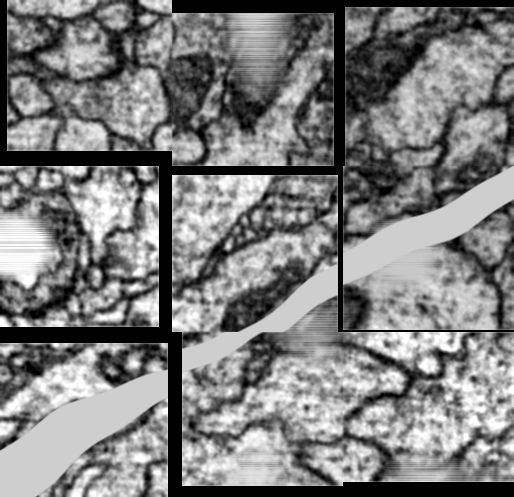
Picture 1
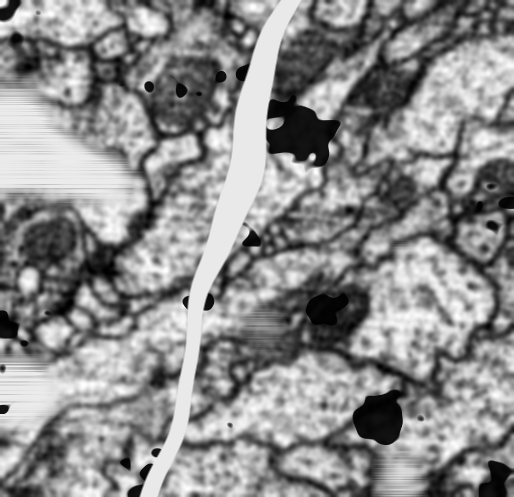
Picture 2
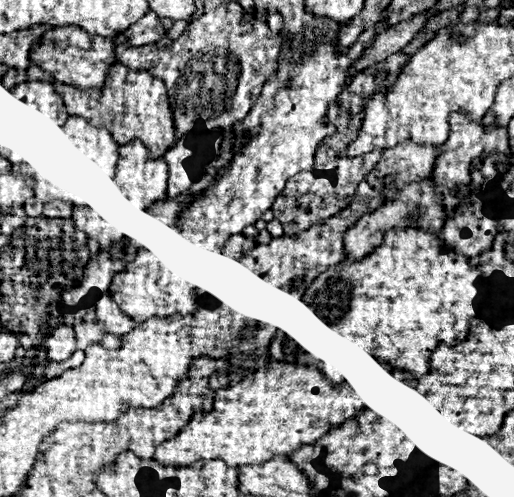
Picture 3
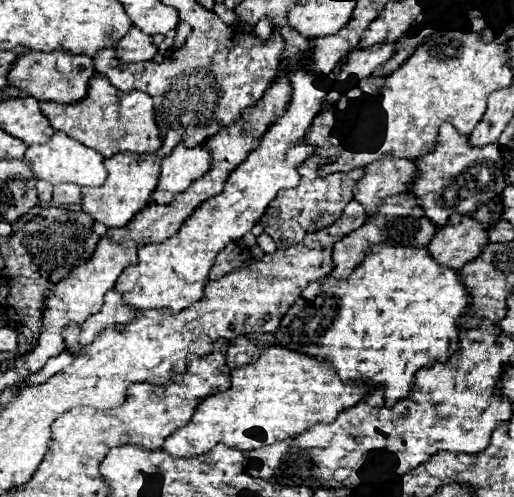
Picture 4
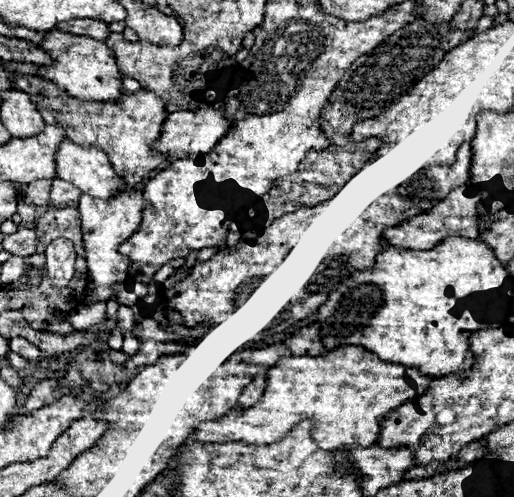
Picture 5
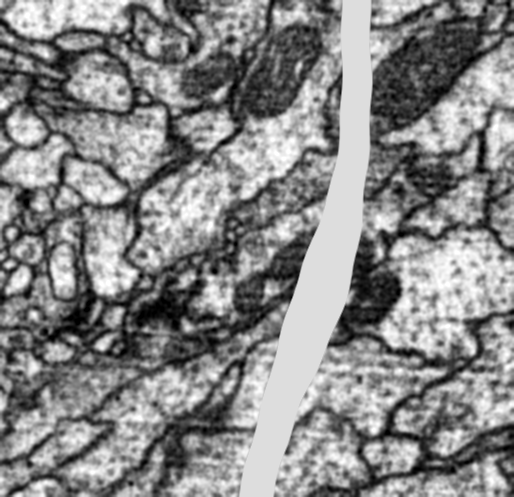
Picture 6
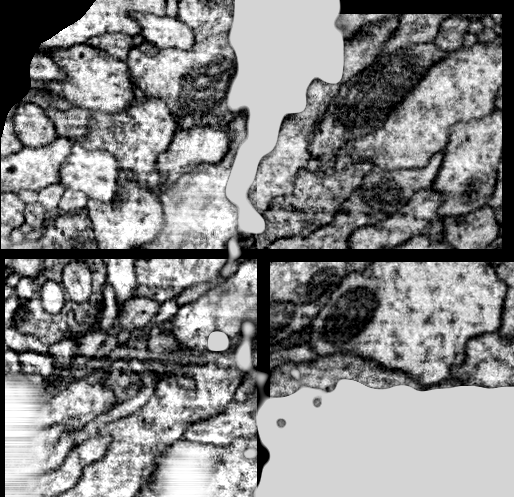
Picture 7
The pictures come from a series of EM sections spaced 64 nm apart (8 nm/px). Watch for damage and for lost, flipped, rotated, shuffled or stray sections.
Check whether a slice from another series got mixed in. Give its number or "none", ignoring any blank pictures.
none

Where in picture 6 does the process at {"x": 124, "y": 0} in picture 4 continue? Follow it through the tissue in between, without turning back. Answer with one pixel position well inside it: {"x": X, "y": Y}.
{"x": 163, "y": 43}

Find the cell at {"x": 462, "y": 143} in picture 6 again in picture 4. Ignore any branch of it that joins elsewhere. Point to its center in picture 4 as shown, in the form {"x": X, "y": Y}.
{"x": 448, "y": 80}

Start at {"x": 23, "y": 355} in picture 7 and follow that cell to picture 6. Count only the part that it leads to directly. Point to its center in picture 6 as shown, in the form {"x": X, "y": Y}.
{"x": 29, "y": 365}

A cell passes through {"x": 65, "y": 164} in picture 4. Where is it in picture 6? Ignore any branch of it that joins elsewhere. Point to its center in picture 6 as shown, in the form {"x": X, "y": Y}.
{"x": 98, "y": 186}

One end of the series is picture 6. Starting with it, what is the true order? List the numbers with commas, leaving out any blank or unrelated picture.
6, 5, 7, 1, 2, 3, 4

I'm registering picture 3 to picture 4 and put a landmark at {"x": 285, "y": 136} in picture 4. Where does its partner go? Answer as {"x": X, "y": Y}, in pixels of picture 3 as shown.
{"x": 296, "y": 122}

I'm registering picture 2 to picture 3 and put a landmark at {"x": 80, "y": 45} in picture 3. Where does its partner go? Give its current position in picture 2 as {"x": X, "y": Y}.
{"x": 56, "y": 60}

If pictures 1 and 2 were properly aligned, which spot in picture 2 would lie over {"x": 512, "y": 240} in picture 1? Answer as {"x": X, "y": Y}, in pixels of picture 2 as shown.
{"x": 513, "y": 231}

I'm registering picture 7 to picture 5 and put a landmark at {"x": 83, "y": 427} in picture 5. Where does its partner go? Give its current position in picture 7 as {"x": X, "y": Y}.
{"x": 95, "y": 443}

